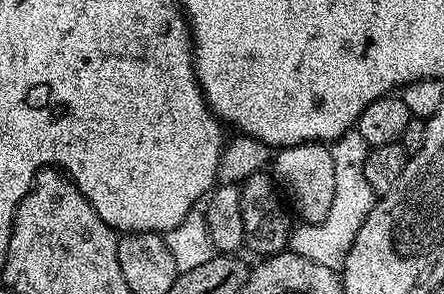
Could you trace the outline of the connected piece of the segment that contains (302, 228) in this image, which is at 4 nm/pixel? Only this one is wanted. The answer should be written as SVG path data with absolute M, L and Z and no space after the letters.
M349 131L338 140L331 142L334 159L334 203L330 203L330 211L326 219L313 225L300 223L293 228L290 238L291 252L302 255L306 259L314 259L314 263L322 263L322 267L340 271L344 268L344 260L374 204L374 194L370 183L366 183L366 155L370 146L362 135Z

